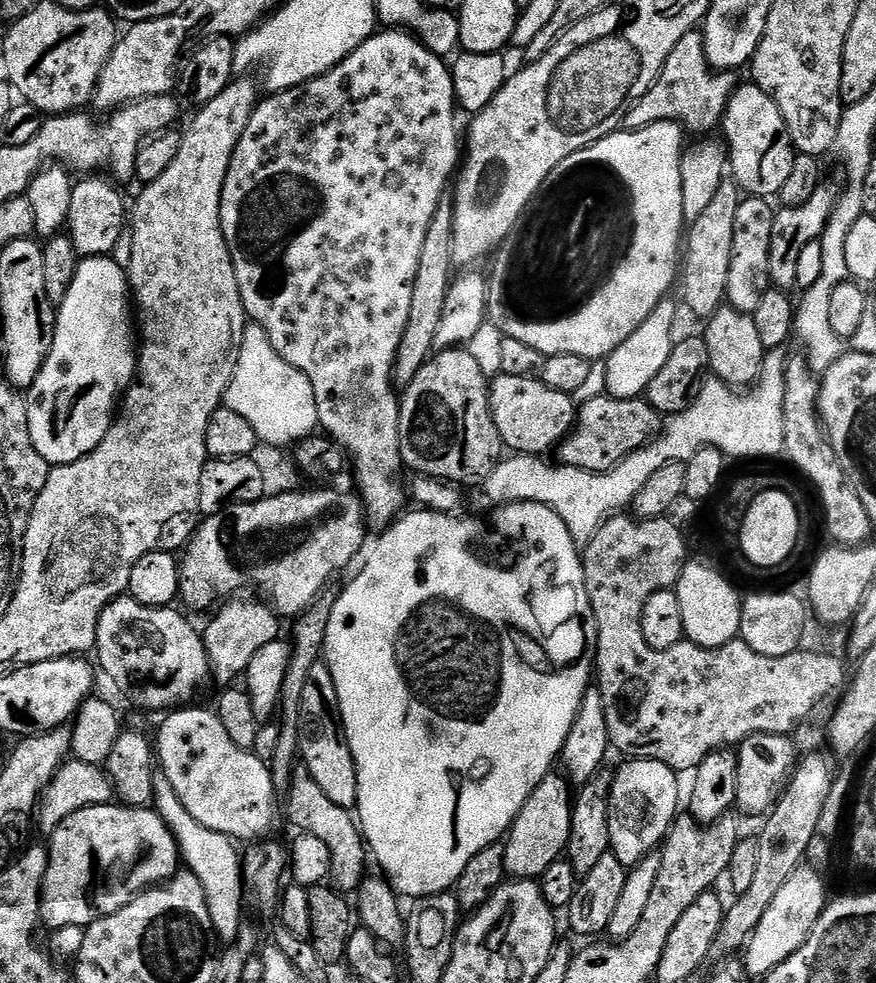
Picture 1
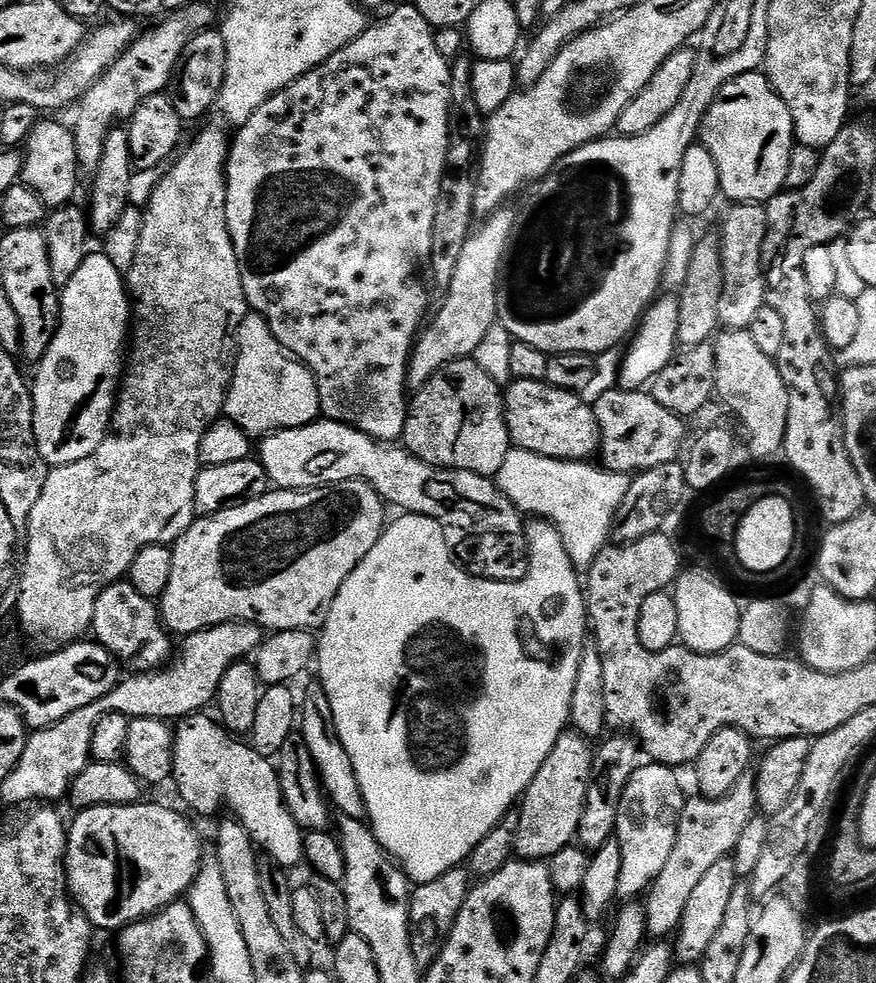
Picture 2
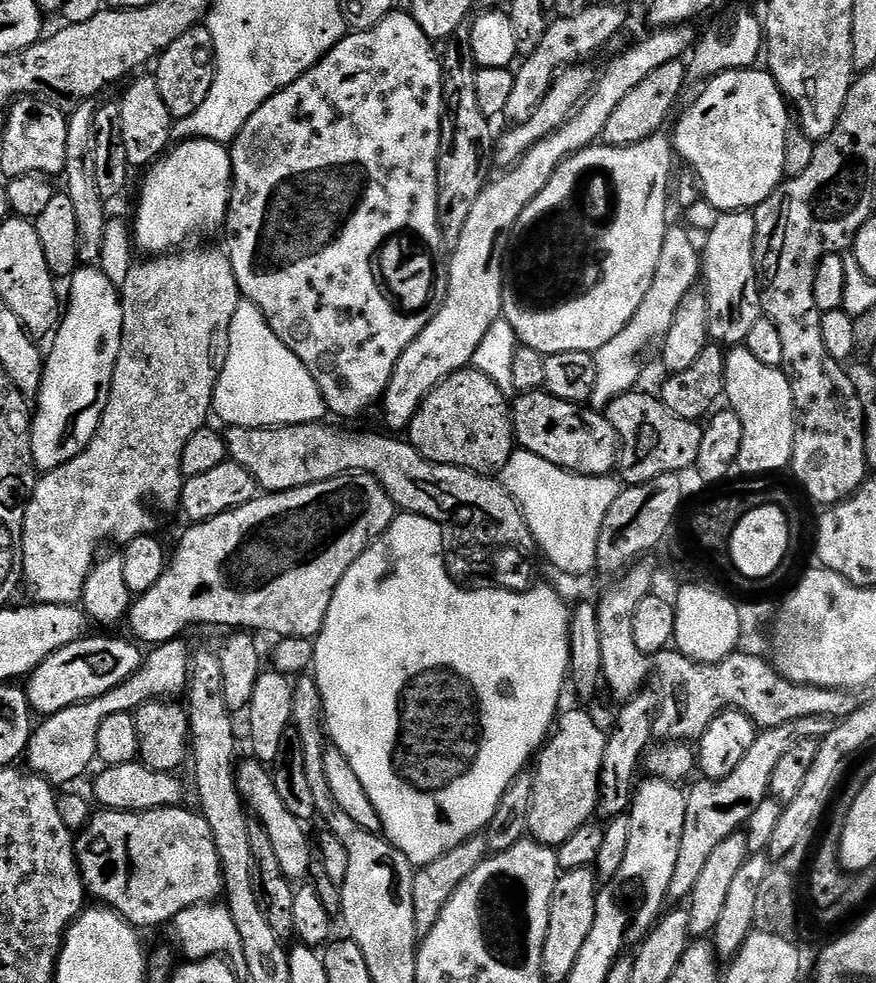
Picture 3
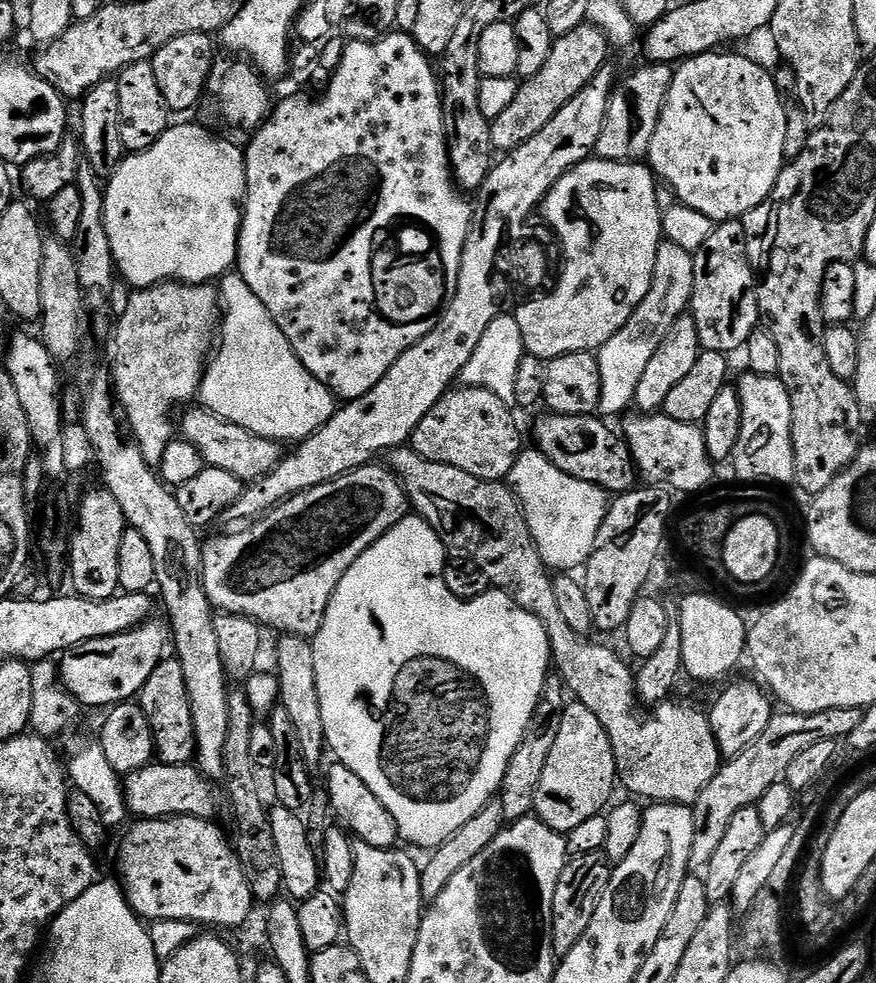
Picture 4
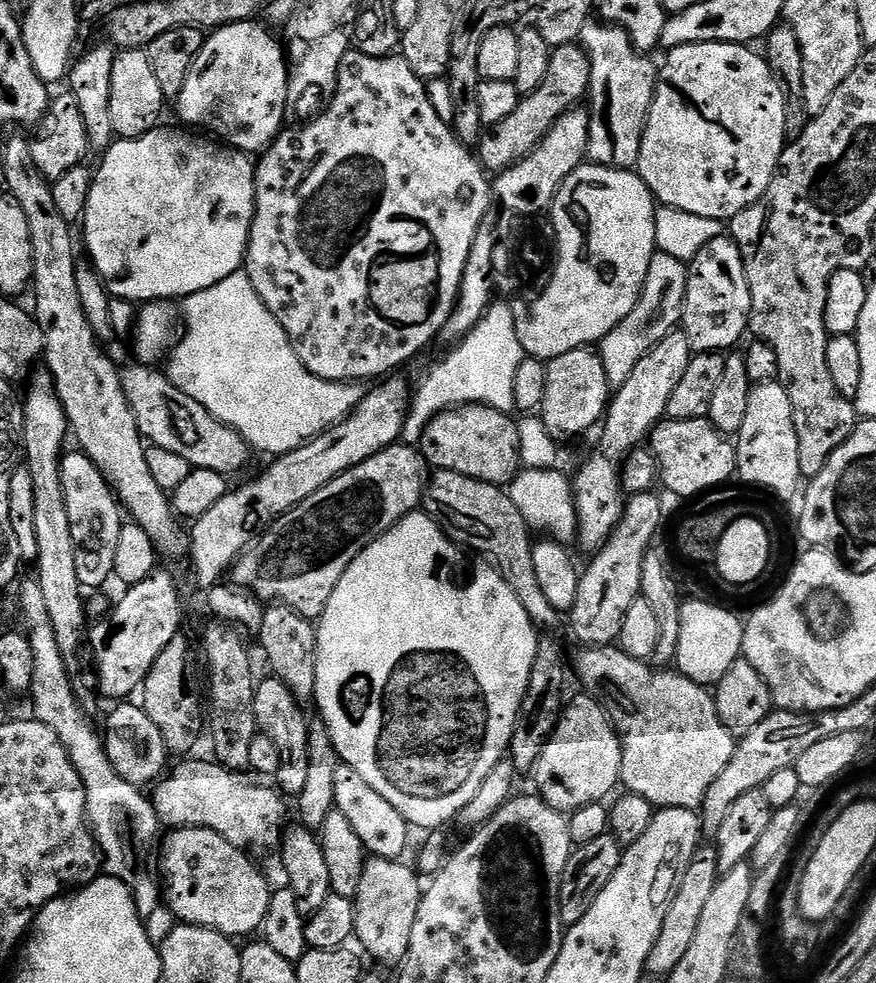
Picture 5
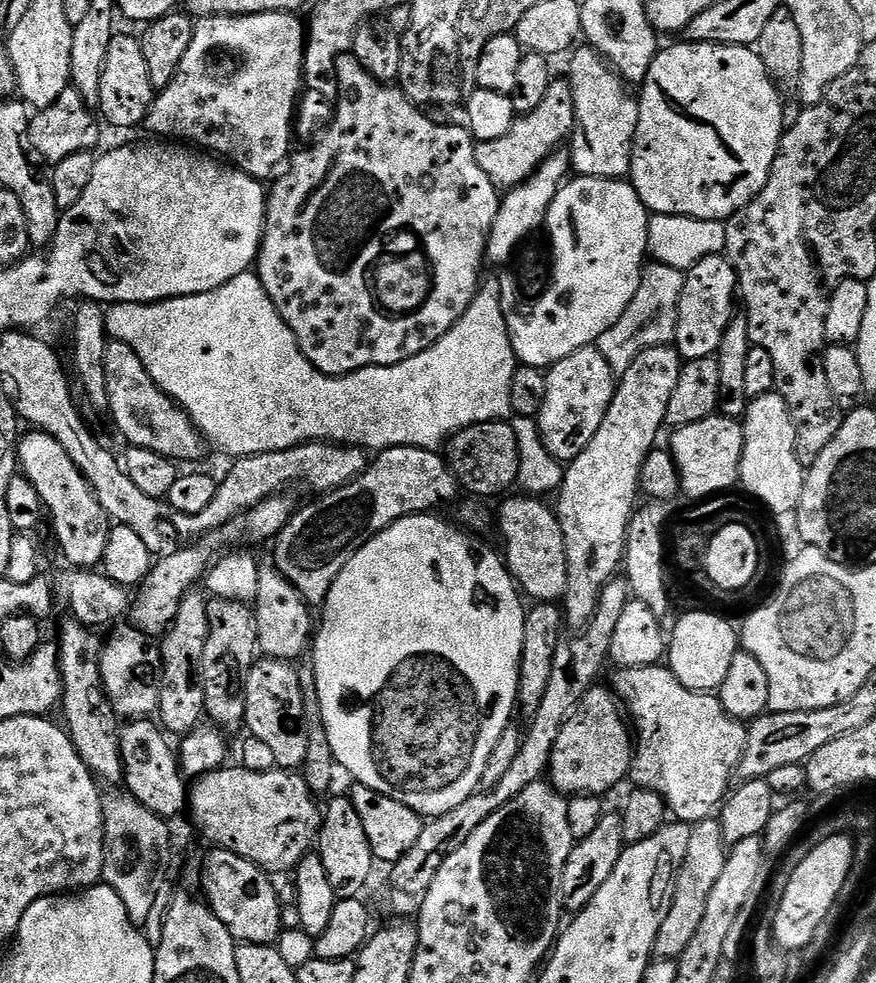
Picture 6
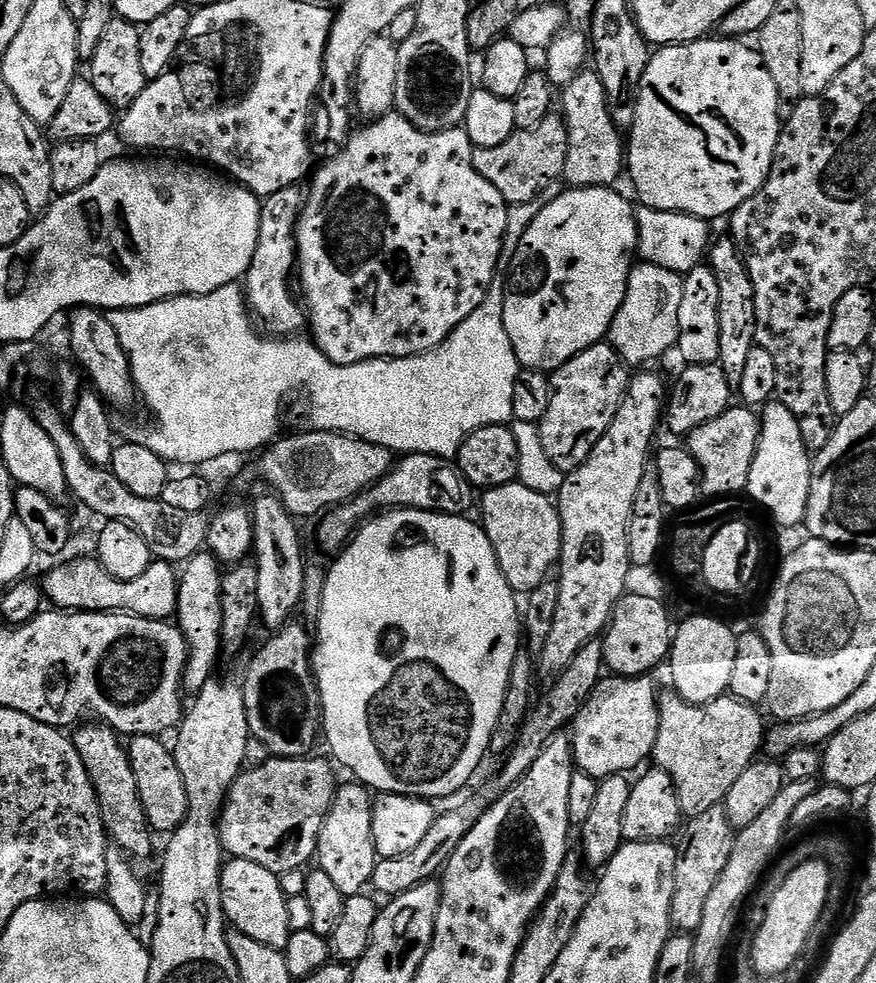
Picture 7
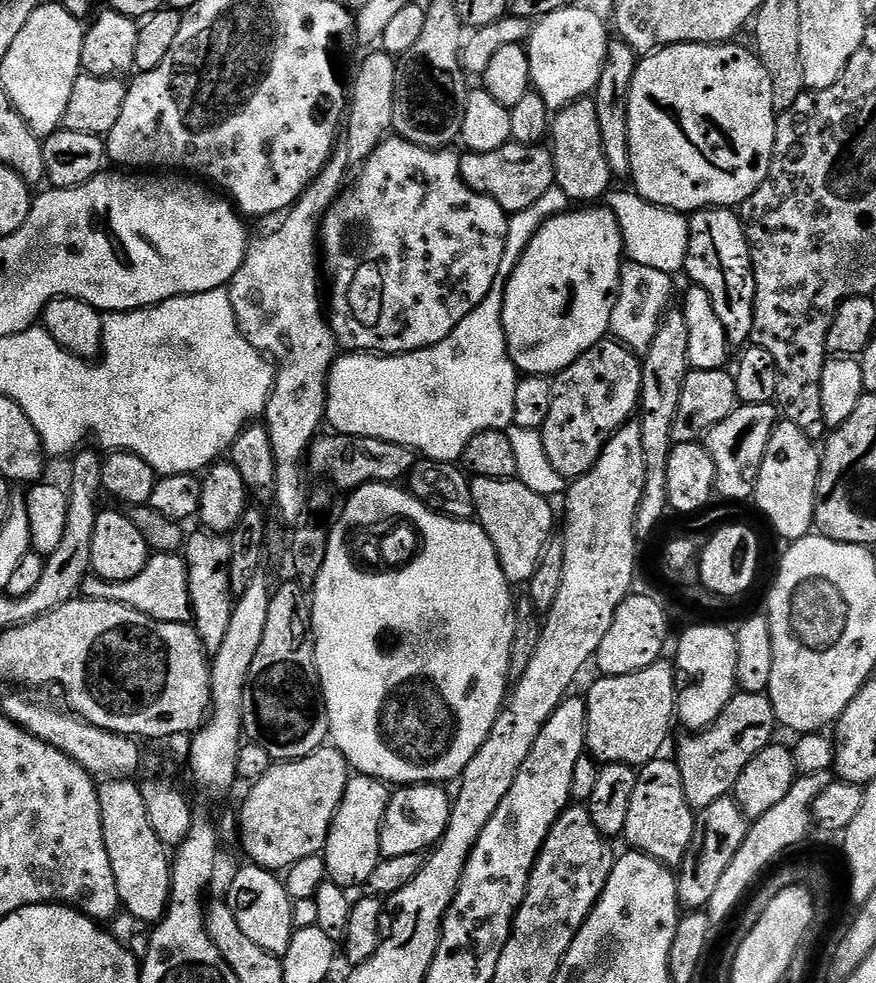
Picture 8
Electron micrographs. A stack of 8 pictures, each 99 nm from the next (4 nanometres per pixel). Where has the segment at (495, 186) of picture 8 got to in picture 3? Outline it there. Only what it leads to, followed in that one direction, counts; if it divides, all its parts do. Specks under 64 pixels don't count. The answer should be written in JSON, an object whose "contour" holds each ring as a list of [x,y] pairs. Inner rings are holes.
{"contour":[[[594,2],[582,14],[575,18],[562,18],[556,16],[551,21],[538,44],[538,50],[534,54],[523,57],[515,69],[514,87],[510,98],[506,101],[506,110],[502,114],[503,119],[508,119],[509,125],[524,124],[542,106],[542,98],[550,90],[550,86],[556,81],[557,75],[566,68],[581,62],[591,61],[591,56],[599,48],[604,48],[620,31],[628,24],[628,12],[620,4],[600,4]]]}

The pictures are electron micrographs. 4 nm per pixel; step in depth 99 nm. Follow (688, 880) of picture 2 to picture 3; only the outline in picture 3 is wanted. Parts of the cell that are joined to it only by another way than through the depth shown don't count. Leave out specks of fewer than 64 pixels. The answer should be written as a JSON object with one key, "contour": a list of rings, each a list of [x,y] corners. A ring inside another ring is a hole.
{"contour":[[[815,716],[763,729],[757,735],[754,746],[750,746],[749,752],[742,758],[742,763],[728,777],[721,780],[700,778],[692,789],[687,789],[686,826],[682,826],[682,846],[678,846],[678,863],[674,866],[674,878],[670,882],[669,901],[687,901],[712,851],[723,840],[730,838],[730,834],[741,831],[747,825],[750,814],[754,814],[754,810],[769,799],[770,774],[774,774],[779,760],[790,754],[798,742],[823,740],[826,734],[830,734],[833,723],[833,717]]]}

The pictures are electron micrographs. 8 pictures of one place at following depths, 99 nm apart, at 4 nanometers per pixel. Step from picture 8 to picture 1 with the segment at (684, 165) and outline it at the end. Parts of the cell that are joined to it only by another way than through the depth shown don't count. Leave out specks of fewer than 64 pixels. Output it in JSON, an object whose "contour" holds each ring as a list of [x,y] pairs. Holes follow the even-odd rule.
{"contour":[[[755,82],[741,83],[733,92],[730,102],[724,105],[722,125],[724,124],[724,135],[722,140],[727,145],[728,164],[730,165],[731,179],[740,185],[741,193],[748,196],[762,196],[765,198],[779,197],[782,186],[790,177],[794,162],[798,155],[792,147],[792,139],[788,133],[786,122],[770,94],[766,94]]]}

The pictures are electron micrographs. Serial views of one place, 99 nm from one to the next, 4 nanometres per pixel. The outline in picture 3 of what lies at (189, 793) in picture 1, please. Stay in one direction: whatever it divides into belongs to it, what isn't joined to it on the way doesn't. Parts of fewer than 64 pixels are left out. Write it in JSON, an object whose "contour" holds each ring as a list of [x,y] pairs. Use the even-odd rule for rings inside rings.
{"contour":[[[259,762],[251,763],[239,765],[240,794],[244,798],[245,805],[254,813],[255,819],[259,820],[261,826],[270,834],[270,843],[274,845],[274,851],[278,853],[278,863],[282,866],[282,874],[286,874],[286,878],[293,882],[303,881],[310,870],[312,848],[308,840],[308,832],[304,829],[307,828],[305,821],[294,818],[294,814],[286,810],[286,805],[282,803],[282,798],[278,795],[278,790],[272,781],[271,771]]]}

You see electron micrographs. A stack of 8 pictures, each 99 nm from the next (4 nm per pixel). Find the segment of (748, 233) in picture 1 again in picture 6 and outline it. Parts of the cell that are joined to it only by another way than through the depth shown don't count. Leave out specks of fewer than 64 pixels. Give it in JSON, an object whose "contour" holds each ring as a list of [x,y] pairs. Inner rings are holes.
{"contour":[[[712,255],[702,258],[689,268],[684,277],[682,298],[678,302],[676,338],[674,346],[680,352],[681,361],[687,362],[715,356],[722,346],[722,334],[730,326],[738,312],[738,281],[736,268],[727,255]]]}

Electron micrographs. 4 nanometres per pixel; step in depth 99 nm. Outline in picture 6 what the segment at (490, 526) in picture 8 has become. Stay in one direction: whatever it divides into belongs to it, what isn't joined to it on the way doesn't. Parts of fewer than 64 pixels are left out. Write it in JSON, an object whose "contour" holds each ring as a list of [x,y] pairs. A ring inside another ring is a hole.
{"contour":[[[527,494],[519,495],[509,495],[500,508],[498,526],[500,522],[500,532],[504,535],[503,559],[513,580],[529,601],[563,601],[564,591],[568,585],[568,567],[566,566],[566,542],[562,538],[560,520],[549,505],[548,508],[544,505],[543,499],[533,498]]]}

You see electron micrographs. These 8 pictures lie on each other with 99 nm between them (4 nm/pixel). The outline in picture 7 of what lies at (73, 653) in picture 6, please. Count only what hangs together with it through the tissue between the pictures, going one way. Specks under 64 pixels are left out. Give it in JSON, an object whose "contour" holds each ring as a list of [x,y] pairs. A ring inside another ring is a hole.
{"contour":[[[103,722],[81,723],[75,732],[76,736],[73,735],[71,741],[78,750],[94,786],[100,817],[109,841],[129,858],[146,859],[152,852],[154,833],[148,827],[146,810],[142,810],[142,798],[138,798],[138,778],[134,778],[125,741],[119,732]]]}

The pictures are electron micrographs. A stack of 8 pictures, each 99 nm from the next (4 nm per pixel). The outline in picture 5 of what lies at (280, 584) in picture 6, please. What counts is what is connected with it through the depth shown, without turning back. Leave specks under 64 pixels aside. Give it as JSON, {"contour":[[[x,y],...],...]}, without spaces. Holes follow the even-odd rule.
{"contour":[[[277,603],[264,609],[262,630],[258,634],[260,640],[258,648],[265,651],[266,657],[269,658],[271,675],[281,680],[286,690],[290,690],[290,694],[294,694],[294,698],[299,702],[311,701],[316,695],[318,678],[316,630],[317,625],[313,621],[307,620],[305,616],[284,604]]]}

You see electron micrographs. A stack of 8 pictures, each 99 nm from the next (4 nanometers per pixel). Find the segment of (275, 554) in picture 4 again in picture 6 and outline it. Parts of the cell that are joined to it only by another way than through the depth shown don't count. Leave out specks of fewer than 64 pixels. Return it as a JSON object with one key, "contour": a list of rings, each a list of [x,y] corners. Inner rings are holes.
{"contour":[[[385,448],[380,456],[369,463],[368,468],[358,478],[354,478],[346,486],[336,488],[333,492],[323,493],[313,504],[308,504],[293,512],[290,522],[275,537],[276,560],[274,567],[287,578],[302,594],[309,605],[323,605],[328,591],[334,586],[338,574],[354,558],[354,554],[366,542],[370,542],[382,530],[386,530],[394,522],[407,516],[423,516],[436,510],[439,504],[448,504],[458,493],[458,481],[448,461],[439,451],[430,448]]]}

